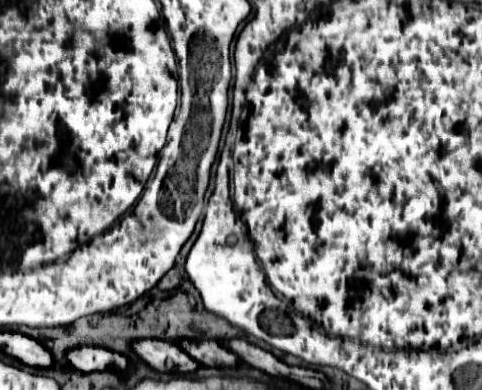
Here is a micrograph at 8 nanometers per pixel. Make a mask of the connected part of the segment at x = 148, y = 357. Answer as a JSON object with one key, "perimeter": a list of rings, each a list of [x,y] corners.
{"perimeter":[[[136,339],[130,349],[152,369],[162,373],[190,373],[198,363],[168,339]]]}

